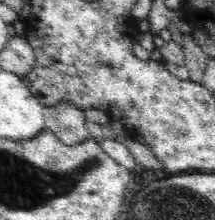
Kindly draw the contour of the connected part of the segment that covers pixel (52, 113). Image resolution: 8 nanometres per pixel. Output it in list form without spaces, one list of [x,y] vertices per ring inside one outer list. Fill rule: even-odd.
[[[56,104],[44,107],[47,119],[47,130],[62,145],[72,147],[83,144],[90,138],[84,122],[84,114],[69,104]]]

